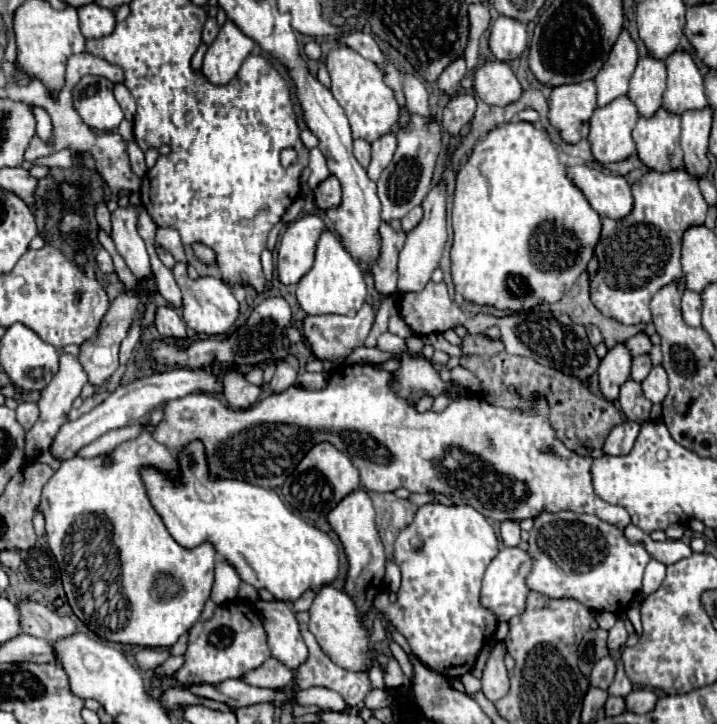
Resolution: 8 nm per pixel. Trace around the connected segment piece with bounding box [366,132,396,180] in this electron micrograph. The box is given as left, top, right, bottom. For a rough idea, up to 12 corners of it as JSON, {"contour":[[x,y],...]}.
{"contour":[[392,132],[372,142],[372,162],[366,170],[380,178],[396,150]]}

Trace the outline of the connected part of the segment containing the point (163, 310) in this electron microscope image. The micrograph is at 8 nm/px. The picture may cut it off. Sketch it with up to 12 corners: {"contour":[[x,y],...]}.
{"contour":[[158,306],[156,328],[164,338],[188,338],[182,316]]}

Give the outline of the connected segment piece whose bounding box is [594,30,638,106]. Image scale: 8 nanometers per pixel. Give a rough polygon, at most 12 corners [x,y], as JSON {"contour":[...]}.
{"contour":[[624,30],[594,78],[598,106],[628,92],[638,62]]}

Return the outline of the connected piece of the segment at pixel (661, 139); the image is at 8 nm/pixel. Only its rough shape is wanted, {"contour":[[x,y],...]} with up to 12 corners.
{"contour":[[660,108],[632,130],[654,172],[682,166],[680,116]]}

